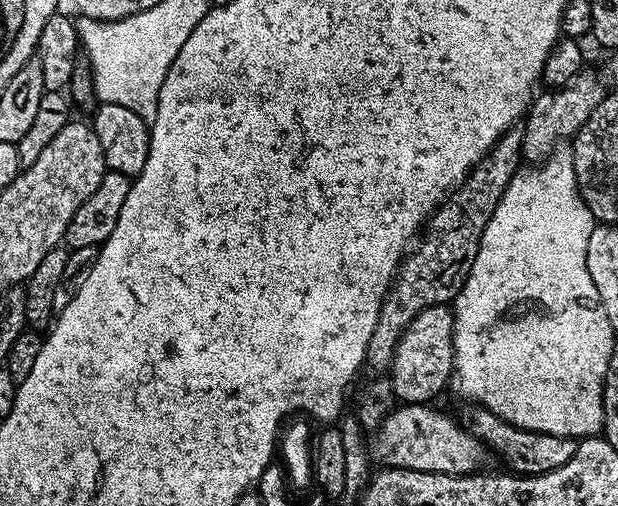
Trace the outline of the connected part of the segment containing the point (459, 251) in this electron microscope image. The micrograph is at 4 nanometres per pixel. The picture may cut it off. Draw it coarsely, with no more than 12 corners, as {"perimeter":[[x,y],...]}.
{"perimeter":[[517,126],[425,221],[397,267],[364,367],[392,369],[415,314],[463,290],[522,167]]}

